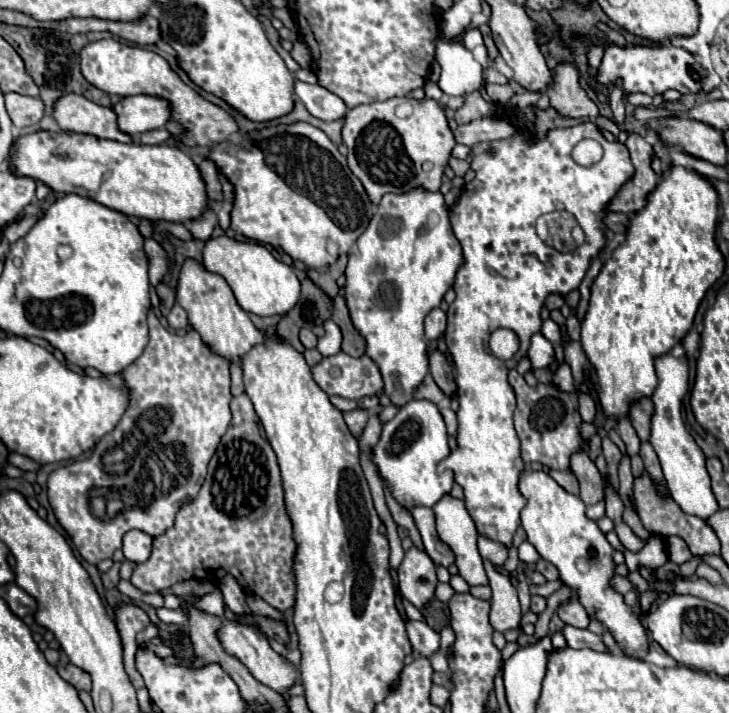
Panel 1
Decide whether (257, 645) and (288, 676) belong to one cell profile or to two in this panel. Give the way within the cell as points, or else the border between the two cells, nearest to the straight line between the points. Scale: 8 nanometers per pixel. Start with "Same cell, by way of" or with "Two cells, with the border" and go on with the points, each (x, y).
Same cell, by way of (269, 662)

